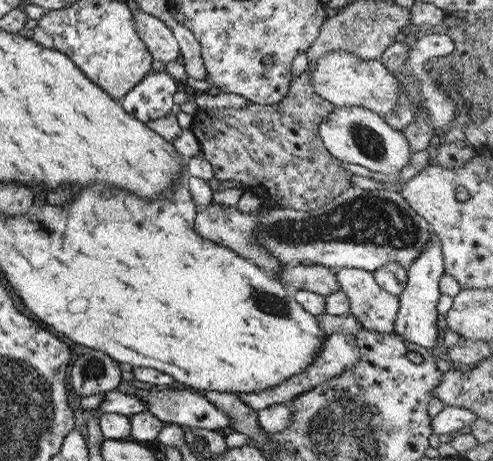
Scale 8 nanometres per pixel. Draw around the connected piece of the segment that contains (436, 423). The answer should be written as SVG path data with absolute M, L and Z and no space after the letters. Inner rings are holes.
M445 405L442 411L431 418L431 432L441 437L451 437L472 424L476 417L477 414L470 409Z

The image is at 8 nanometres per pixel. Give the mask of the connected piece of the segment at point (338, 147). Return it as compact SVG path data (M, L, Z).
M359 106L334 107L320 123L319 136L333 158L360 165L375 173L395 177L410 163L412 152L403 131L392 128L378 113Z

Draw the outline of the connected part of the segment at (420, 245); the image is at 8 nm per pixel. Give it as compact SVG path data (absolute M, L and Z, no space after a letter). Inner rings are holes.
M357 187L348 188L344 190L340 196L336 197L329 204L323 205L320 209L314 211L298 211L291 209L272 209L261 215L261 224L256 227L256 239L266 247L266 251L270 255L278 258L282 266L291 266L293 264L305 264L306 261L310 261L310 264L324 265L334 268L357 268L367 270L368 272L374 272L378 270L380 266L388 264L388 262L396 262L400 266L404 266L408 271L408 268L412 266L412 262L416 260L426 250L428 242L430 242L430 236L432 236L431 225L422 217L419 216L407 203L400 193L394 192L392 189L386 188L384 190L361 190Z

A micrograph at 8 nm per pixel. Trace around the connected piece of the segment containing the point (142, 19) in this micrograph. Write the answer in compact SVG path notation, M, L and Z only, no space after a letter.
M131 4L131 7L136 21L136 31L148 47L153 60L161 60L164 63L174 62L180 56L181 49L172 29L159 18L139 9L138 6Z

